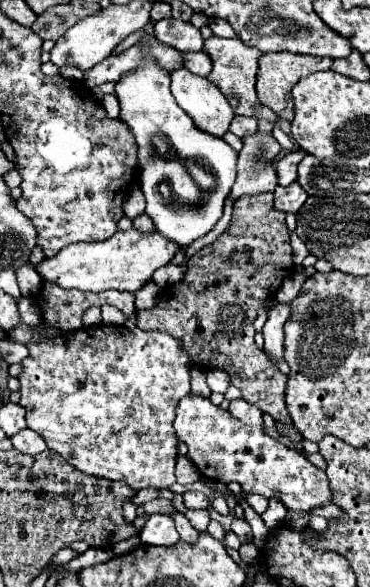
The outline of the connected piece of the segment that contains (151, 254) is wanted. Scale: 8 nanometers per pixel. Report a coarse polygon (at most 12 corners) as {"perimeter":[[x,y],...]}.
{"perimeter":[[130,229],[34,269],[62,289],[134,293],[180,247]]}

